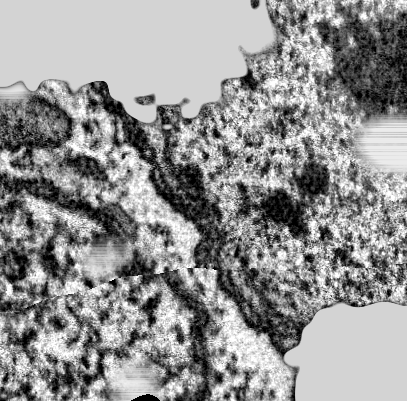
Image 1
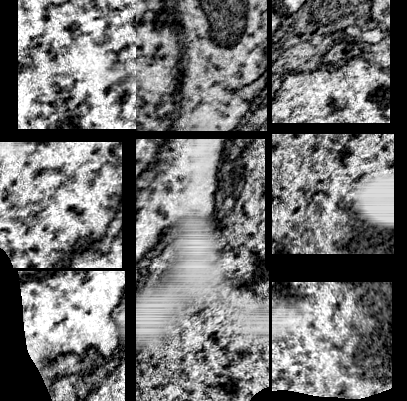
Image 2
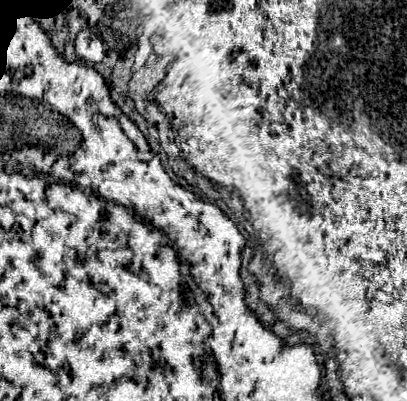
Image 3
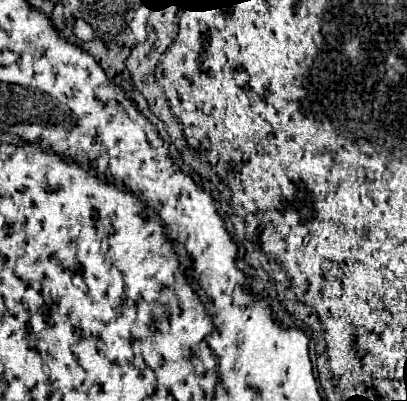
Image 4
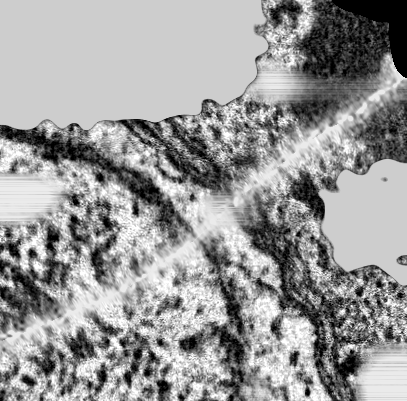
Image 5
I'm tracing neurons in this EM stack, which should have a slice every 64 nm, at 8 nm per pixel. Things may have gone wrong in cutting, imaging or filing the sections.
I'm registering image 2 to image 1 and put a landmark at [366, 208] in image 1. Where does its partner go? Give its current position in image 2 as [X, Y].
[290, 357]

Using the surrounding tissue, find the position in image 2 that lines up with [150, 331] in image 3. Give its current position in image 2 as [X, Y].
[68, 192]

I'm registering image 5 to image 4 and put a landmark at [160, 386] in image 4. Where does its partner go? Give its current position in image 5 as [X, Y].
[168, 381]

